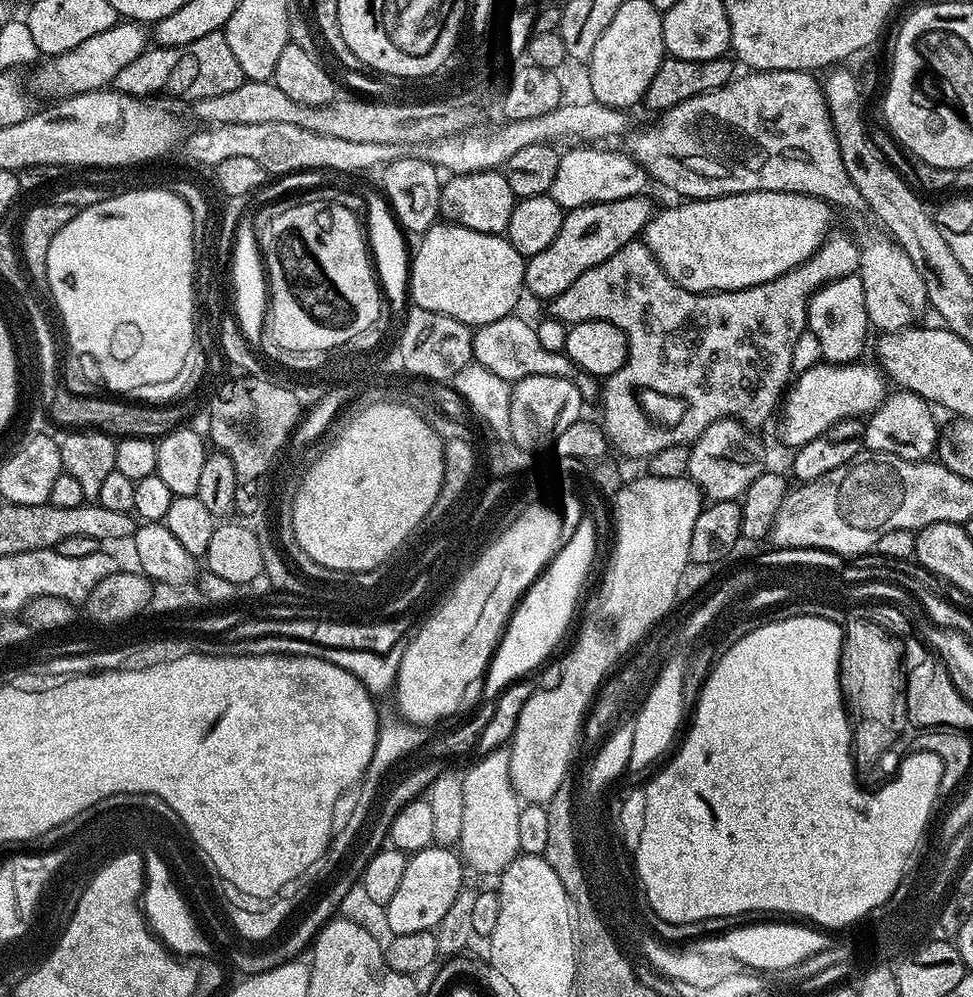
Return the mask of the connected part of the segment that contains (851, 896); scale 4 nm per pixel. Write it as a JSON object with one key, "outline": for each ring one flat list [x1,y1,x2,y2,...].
{"outline":[[818,616,776,618,773,624,764,624,738,637,711,665,694,704,696,717,692,720,688,737,679,741,680,749,678,744,671,753,672,761,653,780,640,782,640,792,628,800,626,823,628,840,636,847,636,874,649,906,659,919,667,920,669,924,685,924,702,918,770,910,787,912,789,917,803,918,826,930,831,924,844,924,844,920,860,922,863,916,871,917,877,910,883,909,887,899,894,894,902,878,906,858,912,855,912,847,921,845,924,827,932,816,932,803,942,796,940,783,944,767,938,754,912,750,901,762,896,777,885,788,877,792,863,792,856,785,858,777,854,767,850,712,840,679,840,651,844,649,844,642,842,628,833,620]]}

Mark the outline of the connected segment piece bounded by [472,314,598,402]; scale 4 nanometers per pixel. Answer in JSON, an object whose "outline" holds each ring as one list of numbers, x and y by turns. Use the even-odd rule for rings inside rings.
{"outline":[[513,314,506,318,498,318,498,322,481,324,472,333,472,360,482,365,490,374,498,374,498,378,515,382,531,376,557,376,566,378,575,383,577,390,585,401,592,402,598,396,597,377,580,370,576,363,568,356,567,352,546,350,538,339,535,327,524,320,519,320,519,315]]}

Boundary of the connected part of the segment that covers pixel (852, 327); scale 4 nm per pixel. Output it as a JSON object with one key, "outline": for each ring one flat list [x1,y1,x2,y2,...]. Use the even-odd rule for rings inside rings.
{"outline":[[859,275,829,280,823,288,819,288,810,298,808,303,808,327,807,331,814,334,821,342,821,354,823,359,830,364,850,364,861,359,864,352,864,343,868,340,870,325,866,314,866,290,862,290,862,282]]}

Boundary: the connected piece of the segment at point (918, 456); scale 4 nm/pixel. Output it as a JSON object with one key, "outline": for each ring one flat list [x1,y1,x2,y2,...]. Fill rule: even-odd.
{"outline":[[896,390,885,397,880,407,867,417,864,424,862,444,869,452,898,454,898,458,927,461,937,451,938,427,931,413,931,404,918,394]]}

